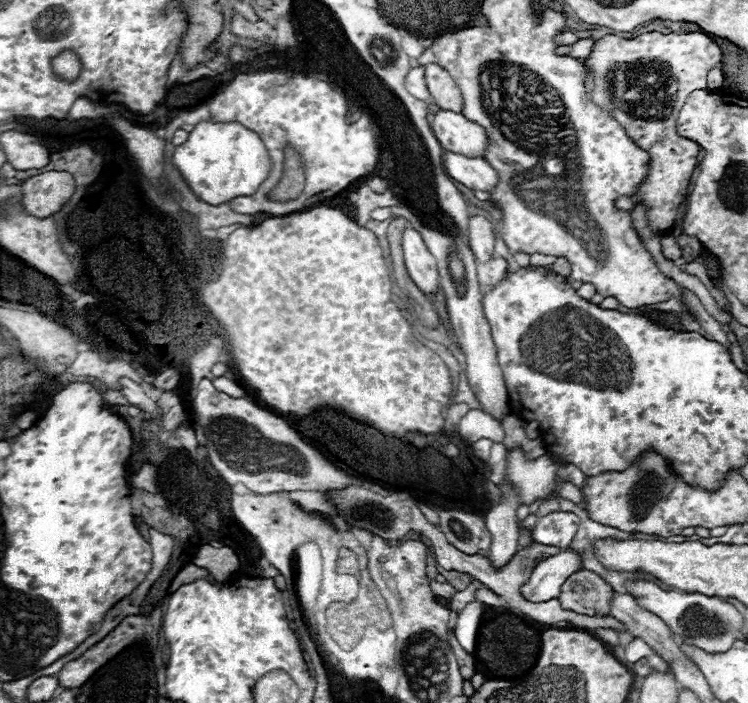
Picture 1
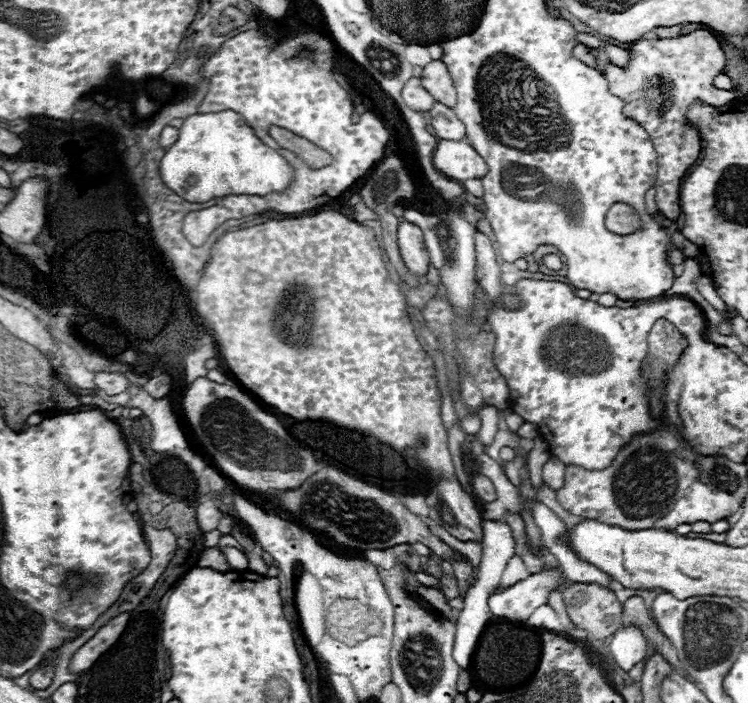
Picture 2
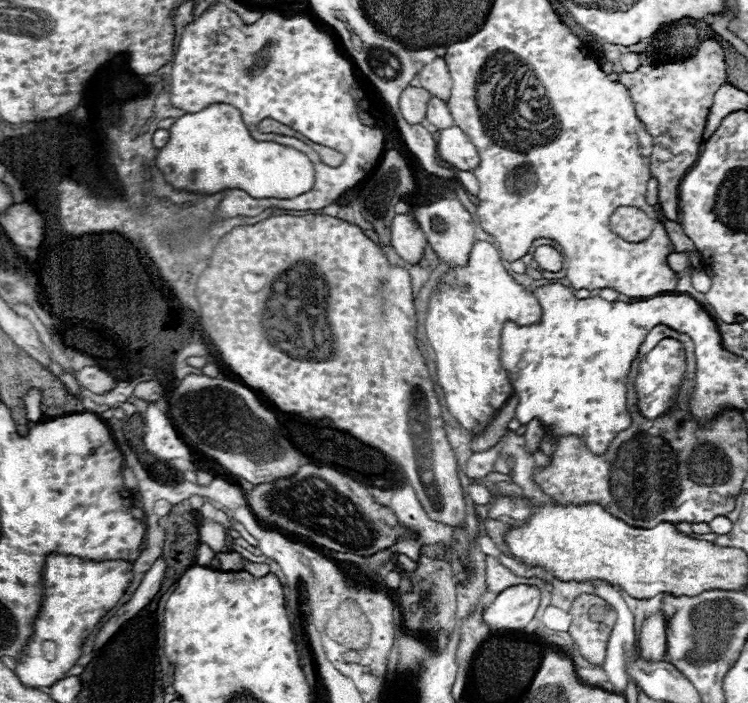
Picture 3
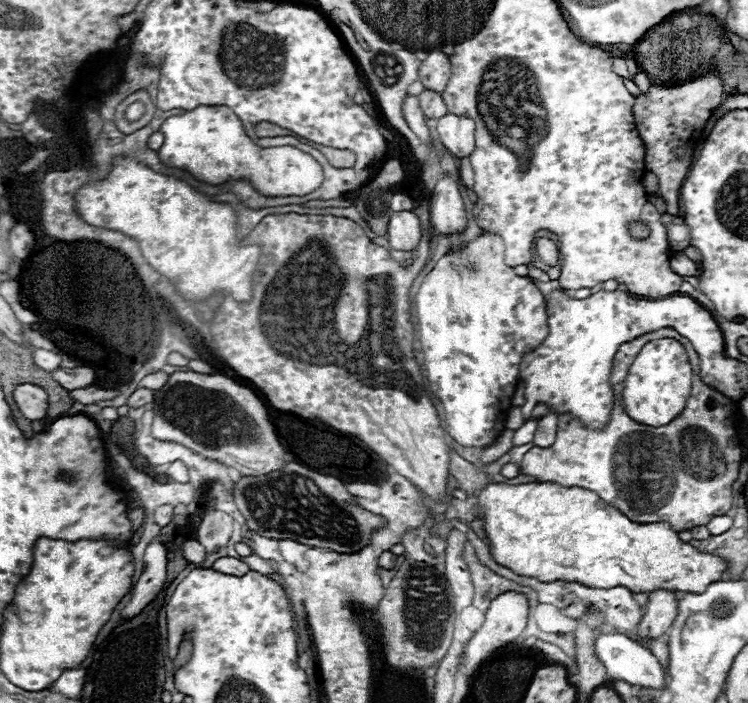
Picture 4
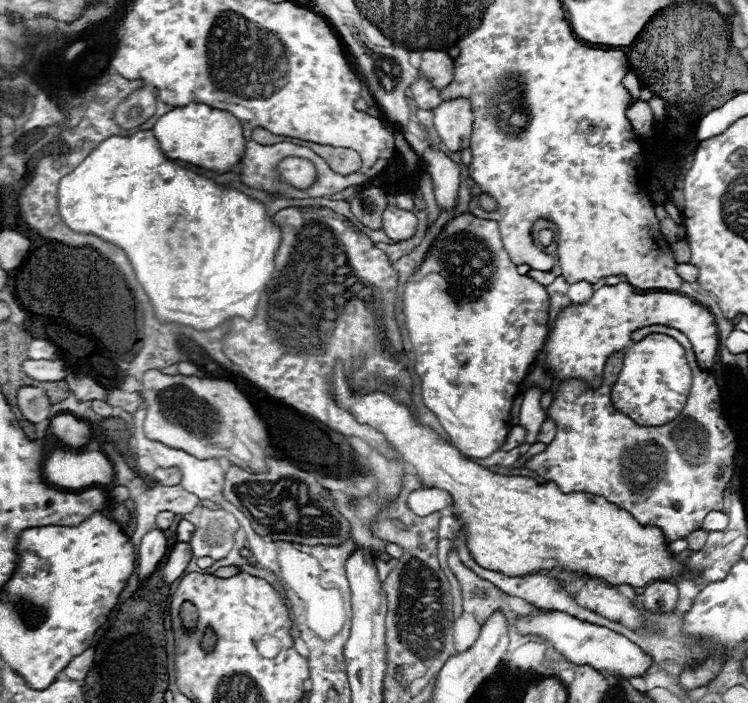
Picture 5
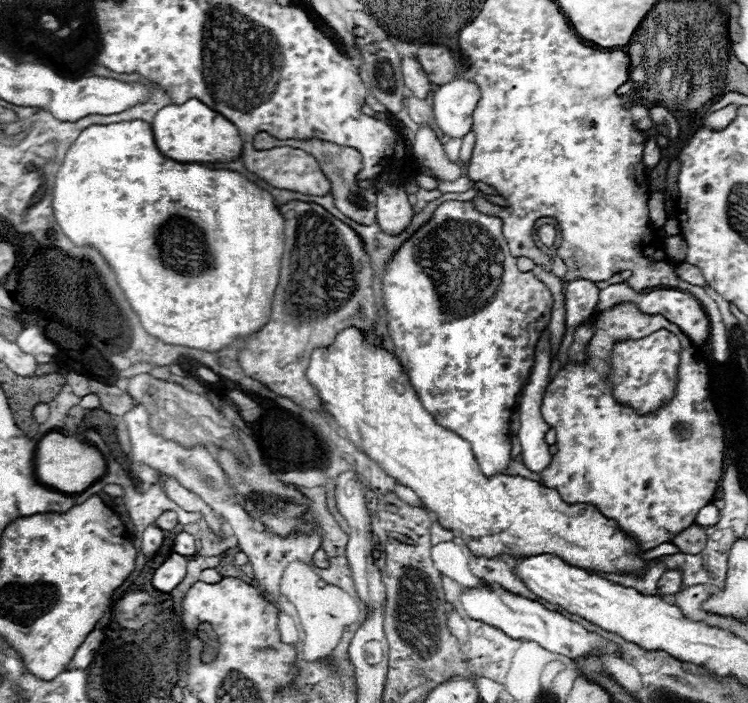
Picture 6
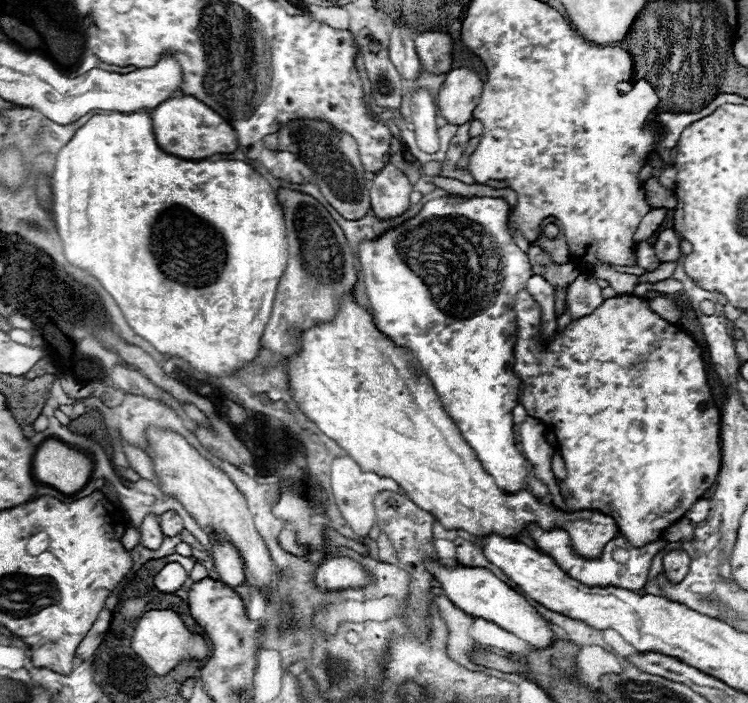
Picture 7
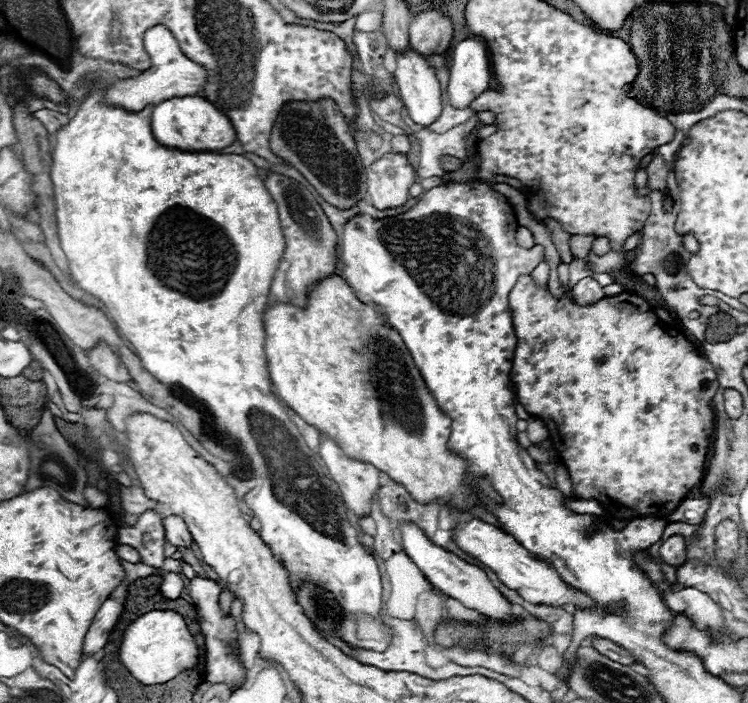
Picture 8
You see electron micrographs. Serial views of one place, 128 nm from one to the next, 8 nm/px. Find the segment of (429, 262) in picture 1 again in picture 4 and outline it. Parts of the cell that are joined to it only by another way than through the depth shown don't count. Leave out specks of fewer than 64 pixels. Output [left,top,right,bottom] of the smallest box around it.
[388,212,422,250]

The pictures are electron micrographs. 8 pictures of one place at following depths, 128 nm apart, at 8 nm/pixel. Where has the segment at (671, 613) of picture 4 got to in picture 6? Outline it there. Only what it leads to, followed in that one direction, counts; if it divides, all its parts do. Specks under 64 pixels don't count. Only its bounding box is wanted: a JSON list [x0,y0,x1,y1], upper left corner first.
[658,570,682,596]

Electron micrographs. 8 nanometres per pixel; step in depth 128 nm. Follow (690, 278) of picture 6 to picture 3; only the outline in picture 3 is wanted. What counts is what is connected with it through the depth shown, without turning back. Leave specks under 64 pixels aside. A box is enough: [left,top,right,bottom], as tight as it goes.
[668,252,690,272]

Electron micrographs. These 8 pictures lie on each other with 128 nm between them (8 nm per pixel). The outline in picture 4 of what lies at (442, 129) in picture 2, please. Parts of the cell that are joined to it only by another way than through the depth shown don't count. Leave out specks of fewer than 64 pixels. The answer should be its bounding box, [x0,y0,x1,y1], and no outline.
[420,90,448,118]

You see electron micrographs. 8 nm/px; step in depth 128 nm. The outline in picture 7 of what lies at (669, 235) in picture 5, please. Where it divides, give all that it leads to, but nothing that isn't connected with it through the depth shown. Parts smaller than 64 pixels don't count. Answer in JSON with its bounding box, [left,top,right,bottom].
[644,178,676,208]

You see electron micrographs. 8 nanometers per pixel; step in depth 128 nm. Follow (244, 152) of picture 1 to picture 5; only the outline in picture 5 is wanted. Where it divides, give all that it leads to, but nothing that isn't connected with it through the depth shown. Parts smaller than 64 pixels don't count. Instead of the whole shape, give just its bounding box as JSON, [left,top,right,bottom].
[152,104,316,188]

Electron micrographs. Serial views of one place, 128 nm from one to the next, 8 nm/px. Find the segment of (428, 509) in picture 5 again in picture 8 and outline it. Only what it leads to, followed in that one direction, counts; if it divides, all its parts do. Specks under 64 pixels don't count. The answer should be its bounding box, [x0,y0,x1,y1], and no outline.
[320,436,382,518]

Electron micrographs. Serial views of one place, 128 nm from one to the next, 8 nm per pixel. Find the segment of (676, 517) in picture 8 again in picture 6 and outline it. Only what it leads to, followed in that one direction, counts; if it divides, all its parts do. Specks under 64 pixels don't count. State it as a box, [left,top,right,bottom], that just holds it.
[696,504,720,528]

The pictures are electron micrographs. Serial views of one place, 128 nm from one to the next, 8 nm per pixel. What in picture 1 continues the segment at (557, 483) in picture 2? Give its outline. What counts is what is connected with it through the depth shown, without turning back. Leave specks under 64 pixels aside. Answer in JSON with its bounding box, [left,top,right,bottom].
[560,482,584,506]

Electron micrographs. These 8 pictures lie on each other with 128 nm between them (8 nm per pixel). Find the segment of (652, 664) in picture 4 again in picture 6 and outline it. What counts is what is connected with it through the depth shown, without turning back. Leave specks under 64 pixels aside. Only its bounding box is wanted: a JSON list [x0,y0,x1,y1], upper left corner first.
[462,588,618,660]

